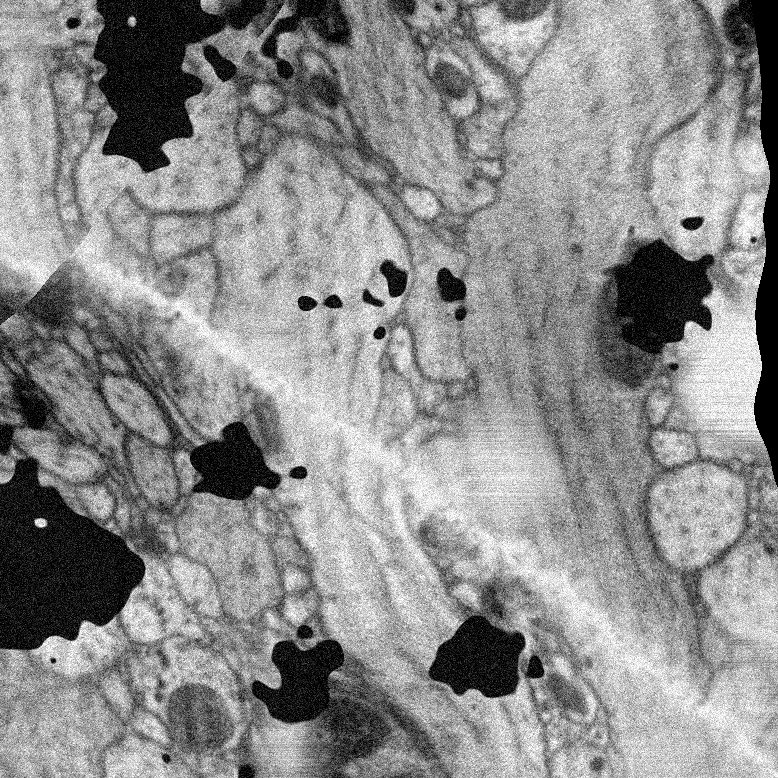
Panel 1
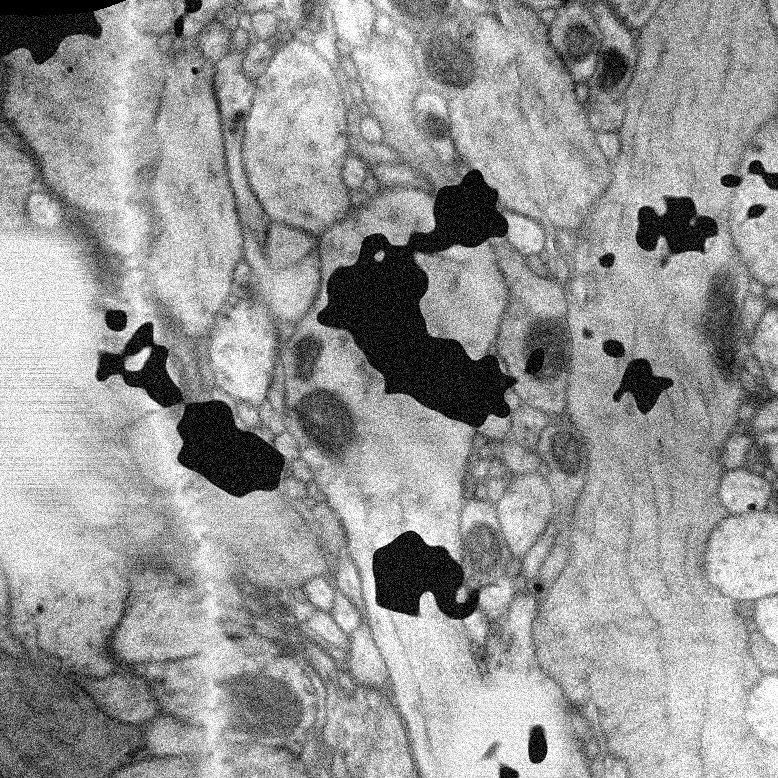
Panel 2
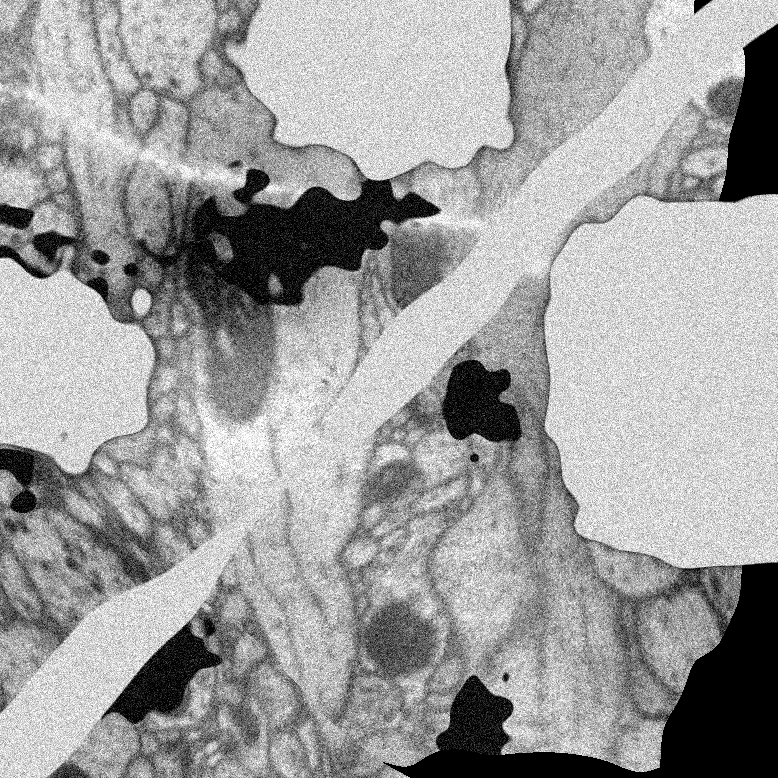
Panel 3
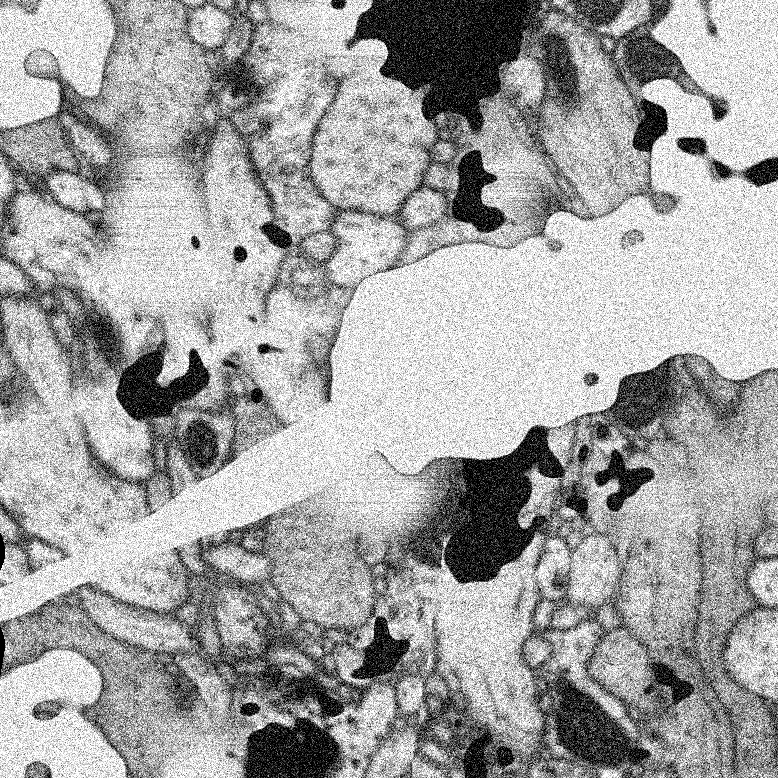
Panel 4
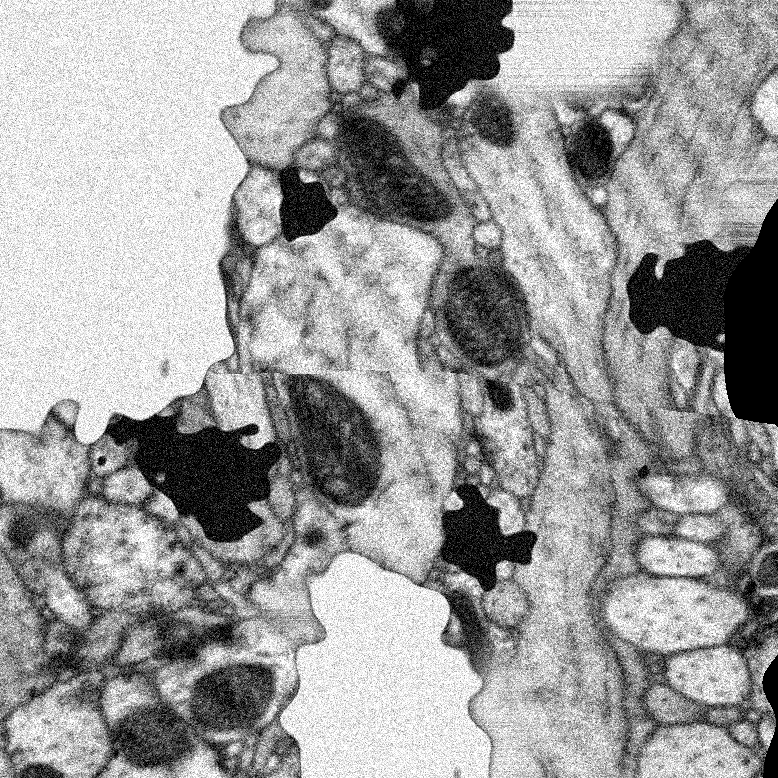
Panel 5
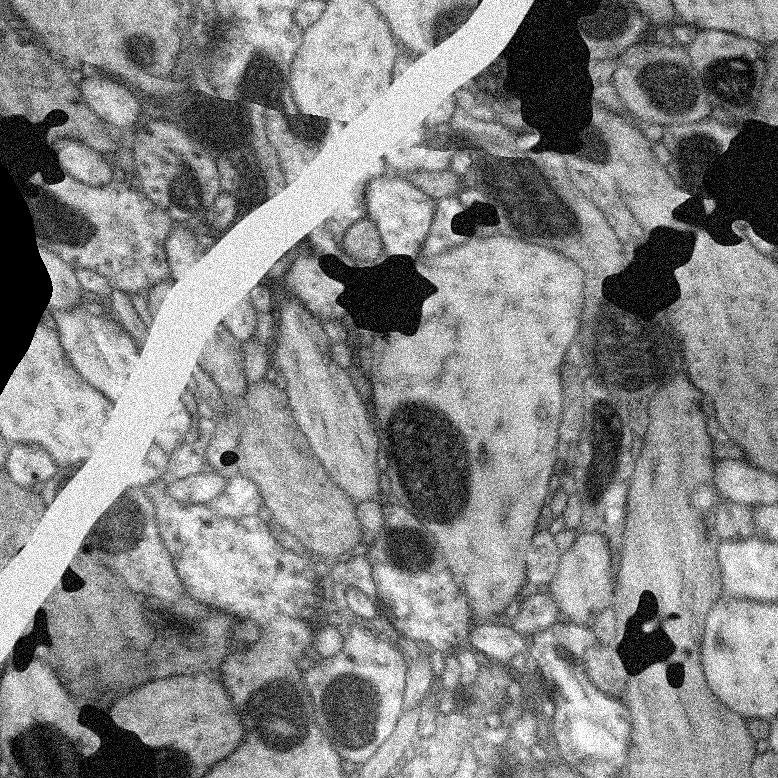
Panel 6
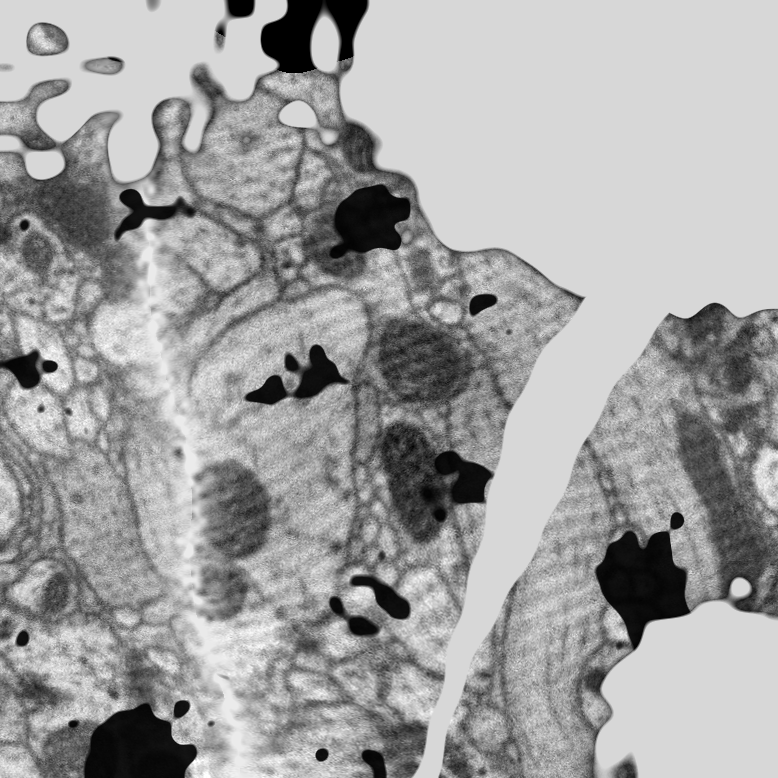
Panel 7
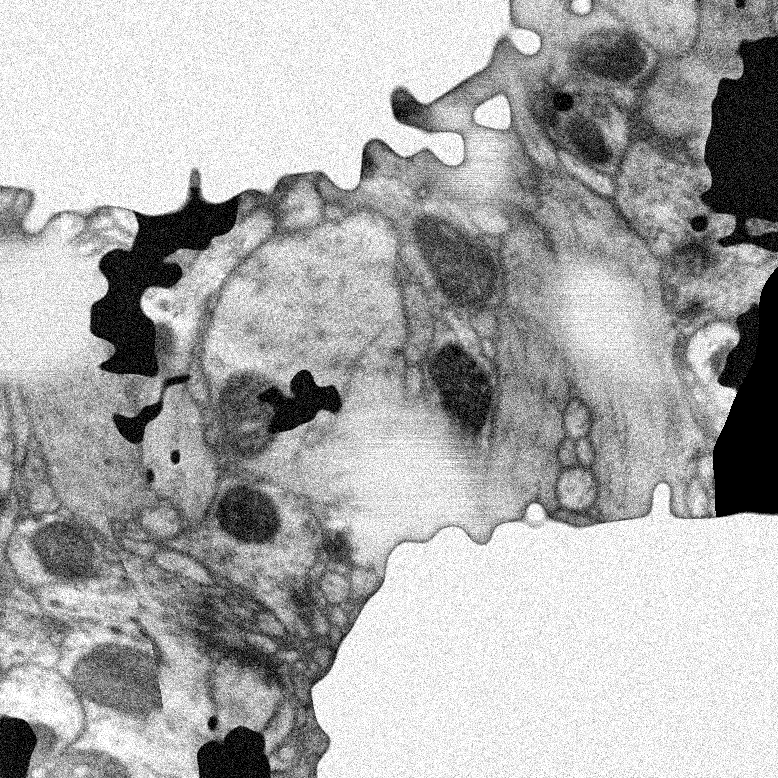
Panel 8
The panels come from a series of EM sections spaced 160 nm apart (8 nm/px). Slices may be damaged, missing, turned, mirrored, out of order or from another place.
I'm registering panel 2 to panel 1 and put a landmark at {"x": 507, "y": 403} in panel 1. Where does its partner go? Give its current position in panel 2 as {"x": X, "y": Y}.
{"x": 601, "y": 421}

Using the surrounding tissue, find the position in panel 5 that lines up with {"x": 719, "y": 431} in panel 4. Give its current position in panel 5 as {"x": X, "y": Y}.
{"x": 587, "y": 387}

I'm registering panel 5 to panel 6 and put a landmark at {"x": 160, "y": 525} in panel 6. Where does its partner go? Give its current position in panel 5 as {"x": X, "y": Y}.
{"x": 67, "y": 525}

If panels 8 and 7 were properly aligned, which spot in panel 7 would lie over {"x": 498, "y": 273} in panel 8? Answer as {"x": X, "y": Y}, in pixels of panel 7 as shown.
{"x": 442, "y": 358}

